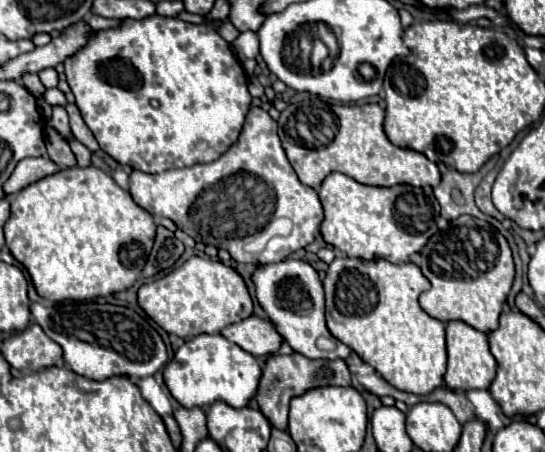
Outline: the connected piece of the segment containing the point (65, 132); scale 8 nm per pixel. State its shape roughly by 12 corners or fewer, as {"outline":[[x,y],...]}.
{"outline":[[54,106],[48,126],[64,140],[72,138],[68,114]]}

